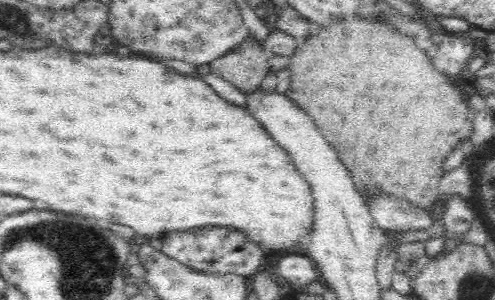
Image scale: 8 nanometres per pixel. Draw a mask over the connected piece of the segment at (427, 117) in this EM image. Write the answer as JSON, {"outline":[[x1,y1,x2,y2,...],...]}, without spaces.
{"outline":[[357,17,357,19,345,19,341,23,329,23,329,27,321,27,321,25,312,26,310,37,297,47,295,54,290,57,286,69,290,73,291,78,291,83,285,93,286,96,305,111,305,114,314,122,314,125,317,125,317,129,321,129,321,135,333,145,333,149,339,151,338,158,349,170,357,191,365,199,371,193,386,193,387,195,402,197,411,203,411,205,415,205,421,209,430,209,439,194,439,180,445,173,443,162,447,161,451,149,462,143,466,143,468,137,472,134,472,117,470,116,467,103,463,100,463,92,453,86,442,73,434,69,429,57,421,49,417,49,415,43,409,37,403,37,401,33,397,33,395,29,391,29,389,25,373,23,373,21,361,19,361,17]]}

